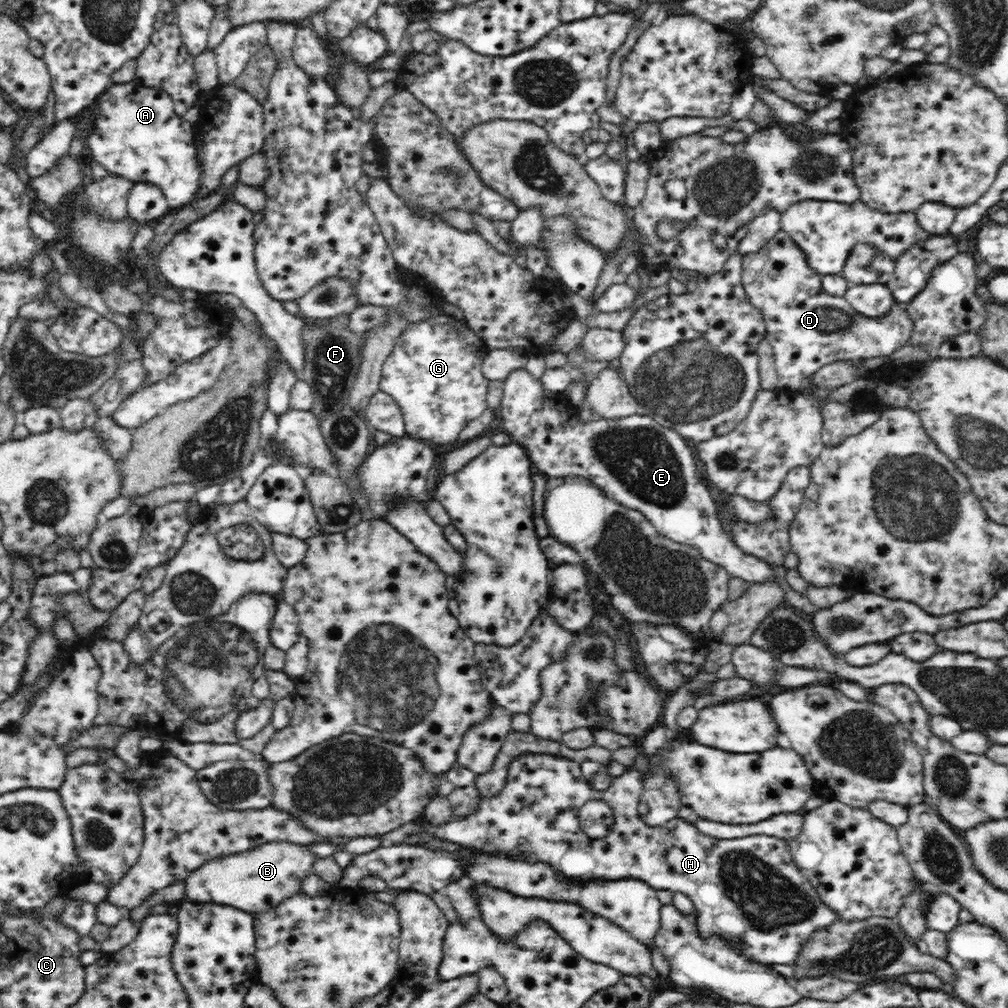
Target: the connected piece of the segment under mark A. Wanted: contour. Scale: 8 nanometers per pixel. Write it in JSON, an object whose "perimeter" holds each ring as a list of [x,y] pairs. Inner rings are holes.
{"perimeter":[[[116,84],[96,102],[96,132],[88,138],[90,152],[109,173],[161,188],[170,208],[182,208],[198,198],[202,170],[194,125],[174,111],[173,98],[163,89]]]}

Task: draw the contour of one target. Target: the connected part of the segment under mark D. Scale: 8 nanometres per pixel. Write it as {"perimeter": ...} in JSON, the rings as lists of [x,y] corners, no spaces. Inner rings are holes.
{"perimeter":[[[782,230],[760,250],[742,256],[740,279],[743,280],[744,291],[751,303],[763,313],[764,326],[767,328],[765,339],[770,343],[775,356],[778,377],[776,388],[797,390],[800,376],[812,378],[817,369],[833,361],[890,356],[908,343],[912,328],[915,327],[903,304],[893,305],[888,313],[878,318],[865,317],[857,313],[845,297],[827,294],[823,290],[821,275],[809,267],[801,248]]]}

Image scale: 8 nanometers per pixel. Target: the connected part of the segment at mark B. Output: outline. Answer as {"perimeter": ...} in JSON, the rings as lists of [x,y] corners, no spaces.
{"perimeter":[[[289,841],[265,842],[245,853],[205,861],[200,868],[189,873],[185,880],[185,893],[188,900],[196,903],[223,904],[262,914],[301,890],[300,882],[312,873],[316,859],[310,846]]]}

